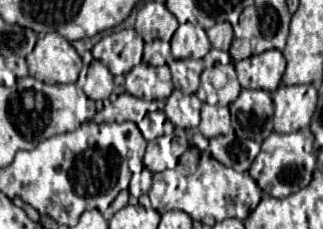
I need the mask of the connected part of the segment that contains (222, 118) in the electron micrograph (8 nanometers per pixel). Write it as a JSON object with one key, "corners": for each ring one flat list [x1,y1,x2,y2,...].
{"corners":[[203,103,203,107,201,107,201,123,199,123,197,129,207,139,217,137,217,135,225,135,231,129,227,109,219,107,219,105]]}

